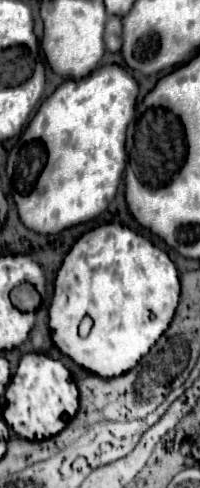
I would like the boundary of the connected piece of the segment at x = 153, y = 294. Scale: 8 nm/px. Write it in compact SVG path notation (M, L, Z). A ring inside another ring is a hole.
M121 223L99 225L74 242L60 270L56 272L54 298L50 304L52 342L62 354L100 378L122 376L124 372L134 368L166 332L176 312L180 294L179 272L164 250L156 248L150 240ZM84 316L90 316L94 320L94 328L88 338L78 336L78 324Z

